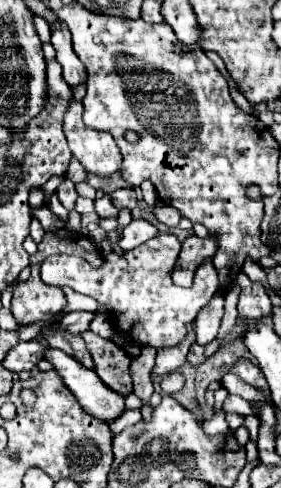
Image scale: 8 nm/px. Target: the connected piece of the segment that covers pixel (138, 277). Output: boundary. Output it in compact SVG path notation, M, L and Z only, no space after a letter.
M159 232L155 238L139 244L123 254L107 252L101 266L91 266L85 258L57 254L49 256L41 264L41 278L47 284L59 288L71 288L79 294L87 294L97 300L97 304L109 306L109 316L113 330L127 340L127 344L167 348L183 342L189 324L193 324L197 312L213 298L217 292L217 270L211 260L205 260L195 272L191 288L175 286L171 272L177 260L177 236L169 232Z

